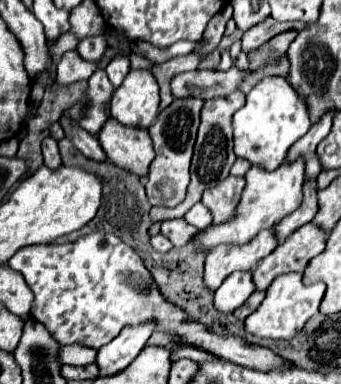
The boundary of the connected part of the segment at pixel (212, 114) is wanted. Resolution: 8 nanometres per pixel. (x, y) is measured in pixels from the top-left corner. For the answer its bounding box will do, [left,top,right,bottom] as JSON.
[151,90,245,222]

